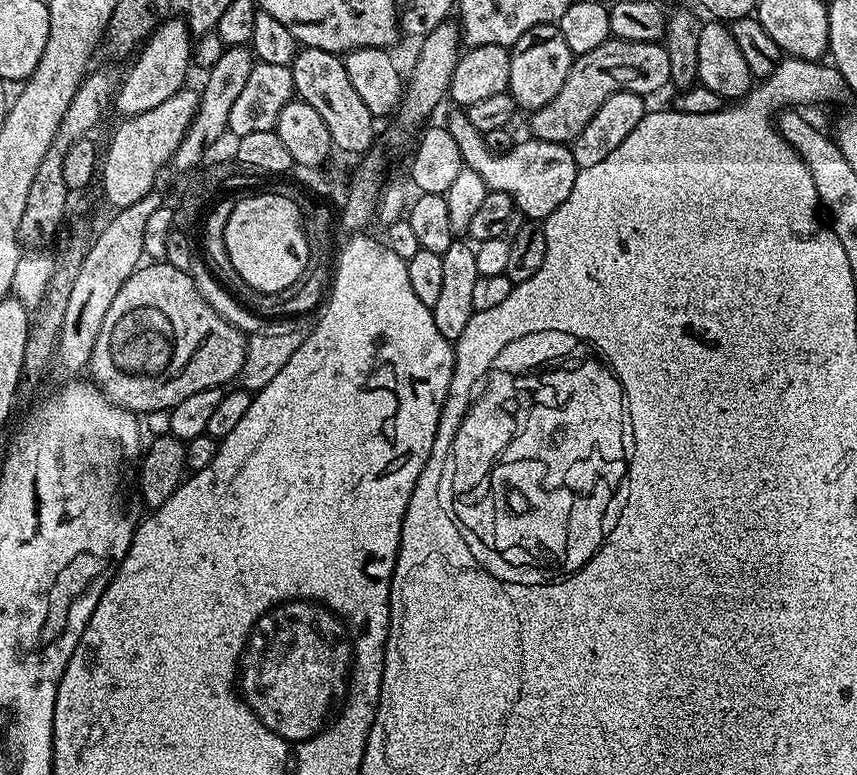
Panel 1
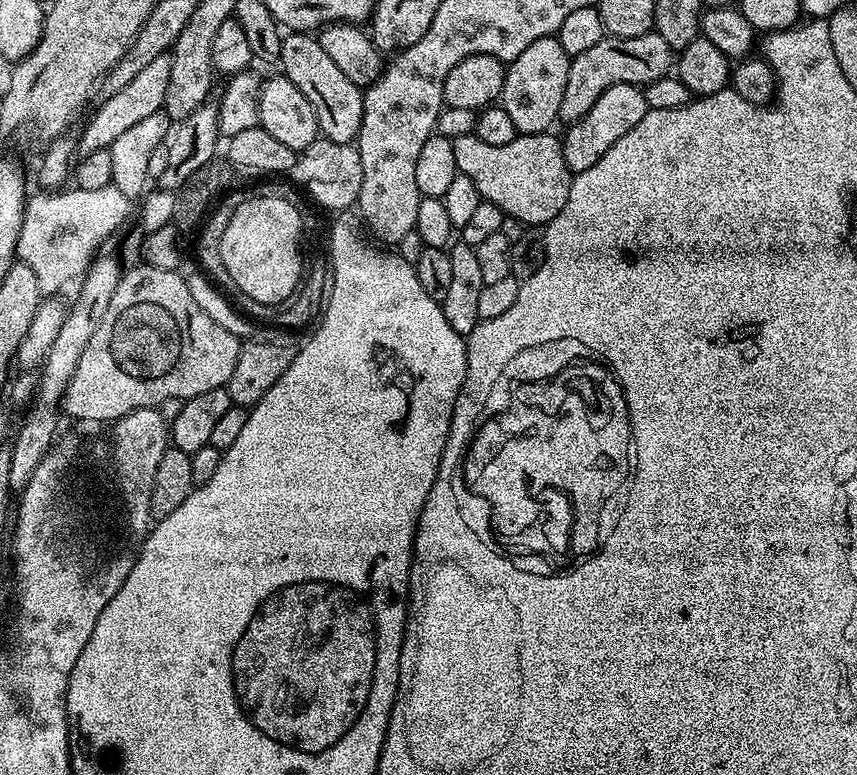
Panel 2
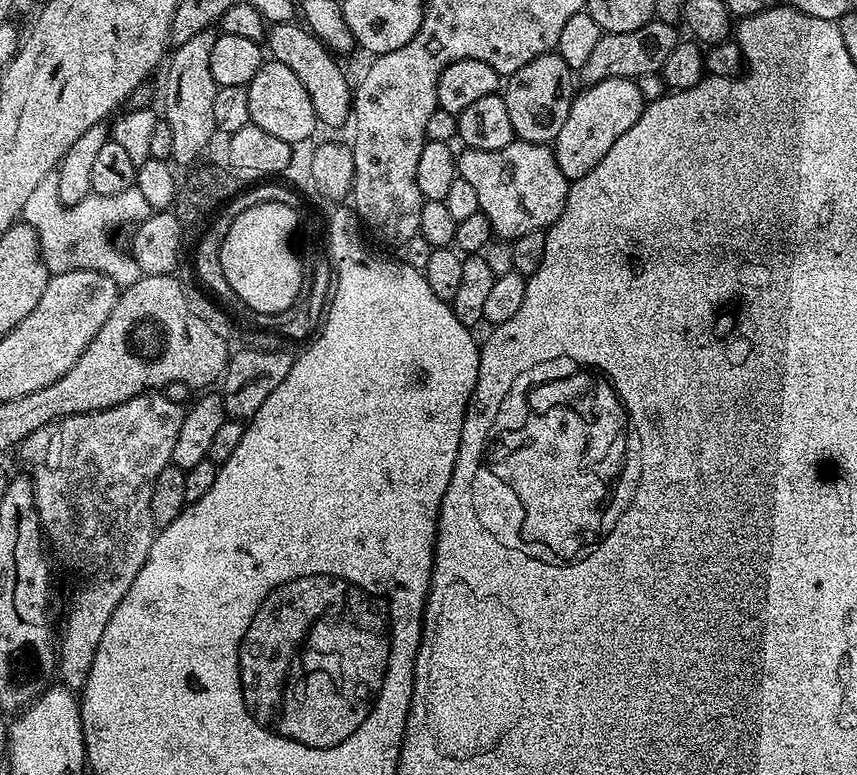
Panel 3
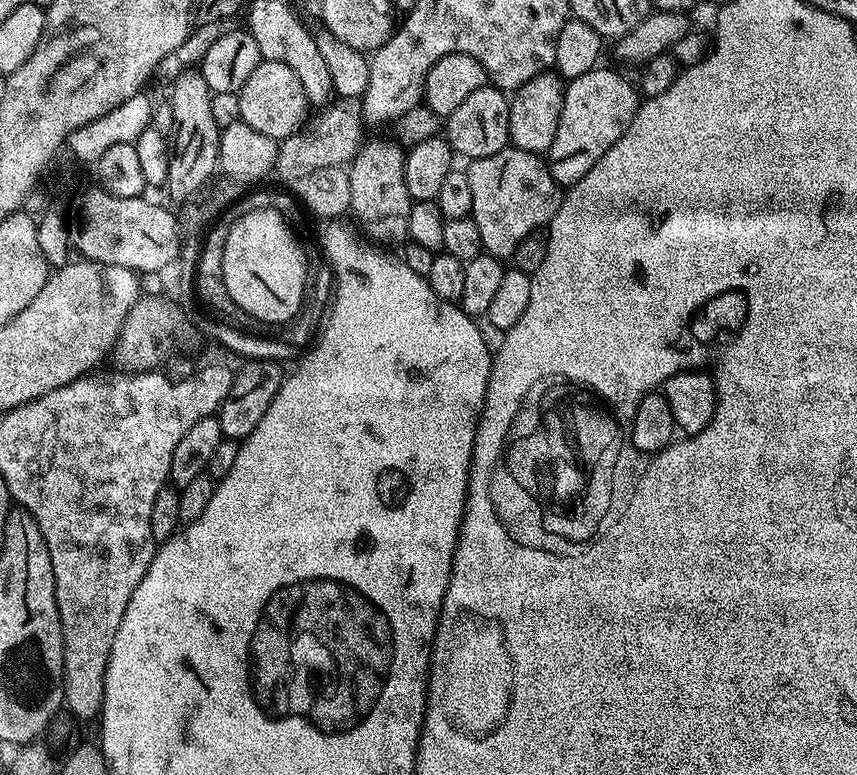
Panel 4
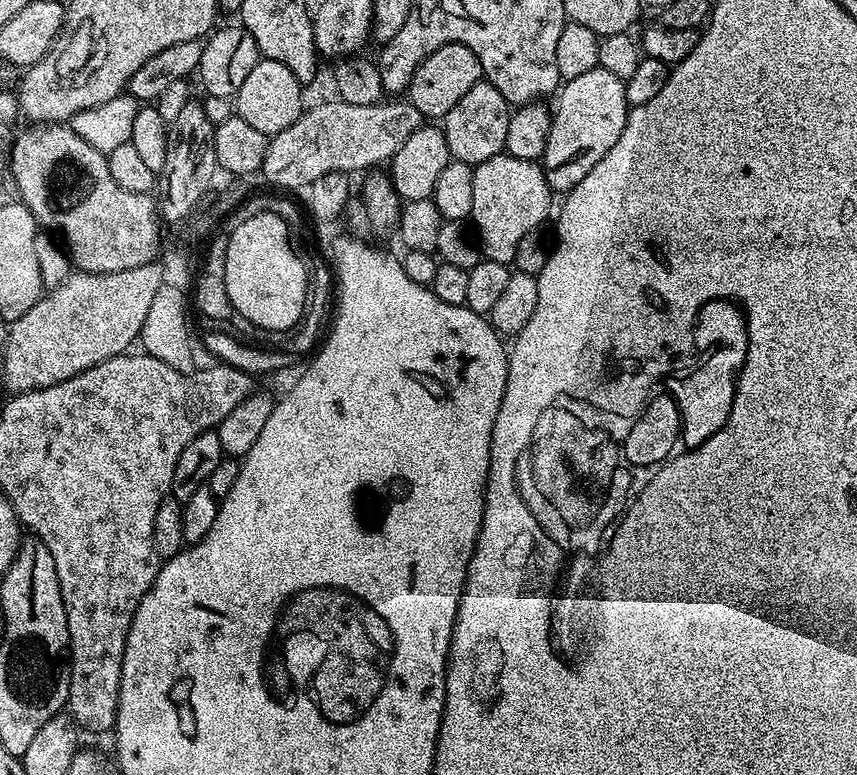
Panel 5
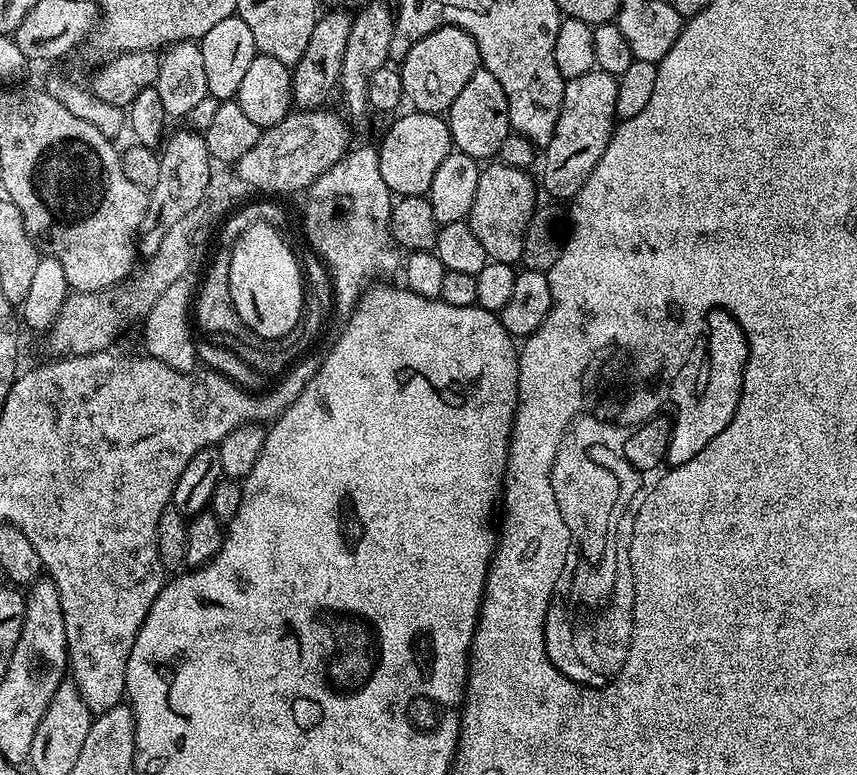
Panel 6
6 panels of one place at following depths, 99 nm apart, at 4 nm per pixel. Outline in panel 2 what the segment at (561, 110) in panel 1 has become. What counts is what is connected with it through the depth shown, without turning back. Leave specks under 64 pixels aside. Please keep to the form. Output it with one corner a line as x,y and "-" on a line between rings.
654,30
644,36
622,38
608,36
598,46
593,46
584,53
571,57
568,65
568,81
566,94
562,94
560,120
565,125
576,123
610,90
615,84
635,84
645,86
669,75
674,68
674,53
670,46
666,46
666,38
659,36

